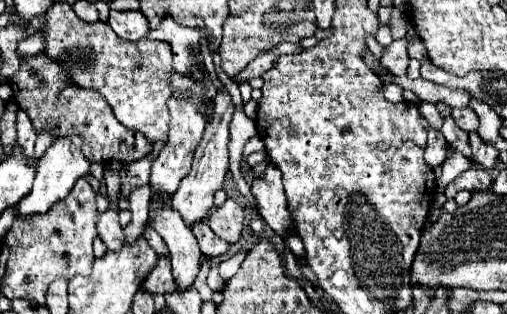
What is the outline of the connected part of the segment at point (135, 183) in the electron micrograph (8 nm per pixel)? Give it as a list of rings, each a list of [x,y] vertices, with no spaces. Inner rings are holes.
[[[162,141],[154,143],[152,151],[146,157],[142,157],[142,159],[138,159],[134,163],[126,163],[122,167],[122,171],[120,171],[120,195],[122,197],[128,199],[134,189],[138,189],[142,185],[148,185],[150,167],[152,167],[154,159],[158,157],[164,145],[165,143]]]

